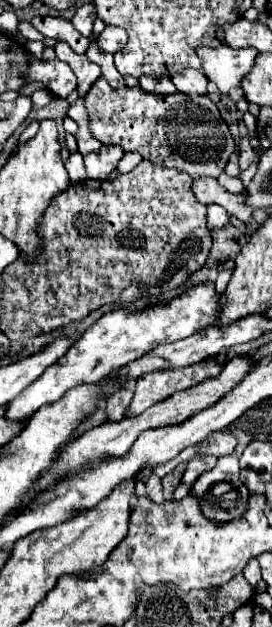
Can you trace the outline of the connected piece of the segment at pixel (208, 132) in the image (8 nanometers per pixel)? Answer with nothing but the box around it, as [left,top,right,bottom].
[85,76,235,178]

